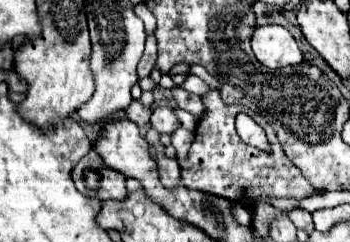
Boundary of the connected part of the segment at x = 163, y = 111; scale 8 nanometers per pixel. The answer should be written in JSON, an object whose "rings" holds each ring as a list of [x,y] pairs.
{"rings":[[[157,107],[151,115],[151,125],[159,133],[173,133],[177,127],[181,127],[181,123],[173,115],[173,111],[169,111],[169,107]]]}

